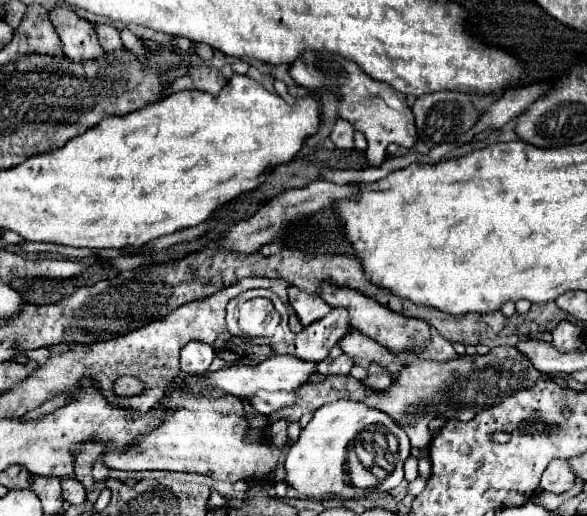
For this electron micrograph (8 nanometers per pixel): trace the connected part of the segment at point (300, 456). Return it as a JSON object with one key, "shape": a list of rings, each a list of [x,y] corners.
{"shape":[[[342,399],[342,401],[334,401],[334,403],[326,403],[326,405],[318,407],[312,421],[302,429],[300,439],[288,451],[286,481],[292,487],[296,487],[296,491],[300,491],[304,497],[332,495],[338,499],[363,499],[374,490],[374,487],[363,490],[350,485],[346,457],[348,457],[350,441],[360,431],[368,429],[370,425],[372,425],[372,431],[378,433],[380,439],[388,439],[392,435],[394,439],[398,439],[402,447],[410,447],[411,454],[412,446],[406,431],[394,419],[390,419],[390,415],[386,415],[384,411],[376,411],[372,407],[366,407],[364,403],[354,403],[354,401]]]}

